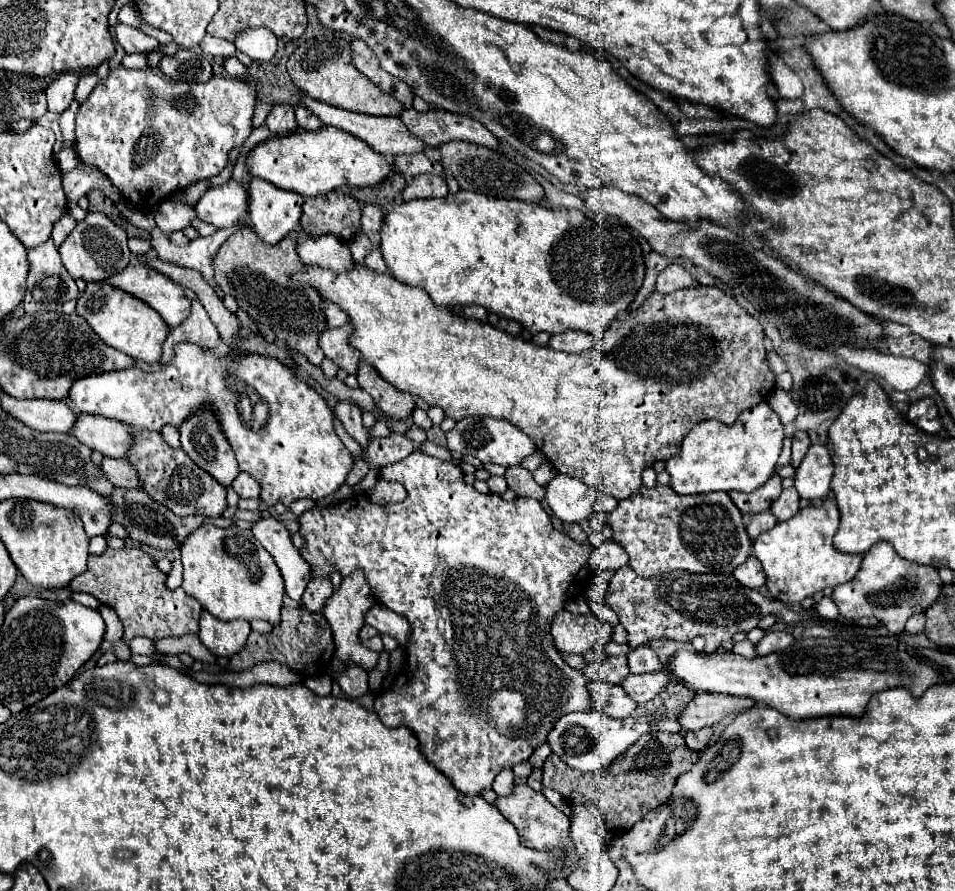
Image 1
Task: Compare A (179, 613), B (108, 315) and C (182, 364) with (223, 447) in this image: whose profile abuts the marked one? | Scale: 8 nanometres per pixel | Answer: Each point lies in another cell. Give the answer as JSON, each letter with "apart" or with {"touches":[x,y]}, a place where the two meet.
{"A":"apart","B":"apart","C":{"touches":[222,431]}}

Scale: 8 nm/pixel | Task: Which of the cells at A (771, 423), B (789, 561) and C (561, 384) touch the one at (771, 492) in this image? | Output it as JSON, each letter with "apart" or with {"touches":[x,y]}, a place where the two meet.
{"A":{"touches":[753,490]},"B":"apart","C":"apart"}

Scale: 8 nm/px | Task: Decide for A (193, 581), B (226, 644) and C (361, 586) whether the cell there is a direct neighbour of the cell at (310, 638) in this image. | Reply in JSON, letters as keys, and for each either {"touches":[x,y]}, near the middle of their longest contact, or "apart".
{"A":{"touches":[279,616]},"B":{"touches":[243,644]},"C":{"touches":[331,633]}}

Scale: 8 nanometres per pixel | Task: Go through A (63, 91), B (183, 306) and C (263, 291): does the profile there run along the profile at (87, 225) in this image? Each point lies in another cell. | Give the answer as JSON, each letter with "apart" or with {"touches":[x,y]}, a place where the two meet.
{"A":"apart","B":{"touches":[121,270]},"C":"apart"}

